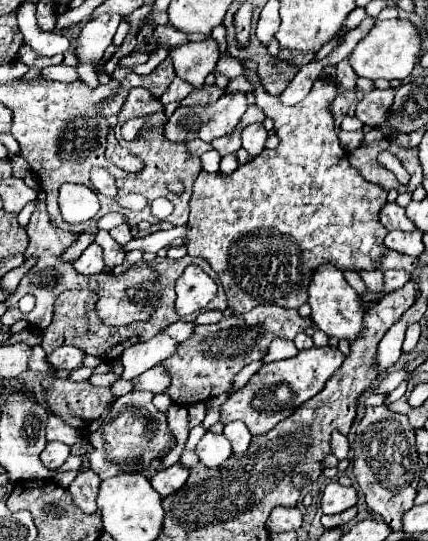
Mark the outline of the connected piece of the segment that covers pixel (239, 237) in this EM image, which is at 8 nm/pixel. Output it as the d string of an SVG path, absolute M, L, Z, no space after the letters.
M317 80L311 88L311 92L307 94L307 98L295 106L283 106L279 104L273 96L269 96L263 86L253 88L253 94L257 98L257 106L265 112L265 116L273 118L275 122L275 134L279 136L279 146L275 150L263 150L257 158L253 158L251 162L247 162L245 166L239 166L233 174L209 174L209 172L201 172L199 178L193 184L193 196L191 196L191 214L189 214L189 224L187 224L187 234L181 238L181 244L187 248L189 256L201 256L209 262L209 266L219 274L219 280L227 292L227 300L229 300L229 308L233 310L233 314L245 314L251 308L259 306L259 304L277 304L281 308L299 308L301 304L307 302L307 284L313 276L313 270L317 270L321 264L335 264L339 270L353 270L357 268L367 268L373 270L375 262L379 260L379 256L383 256L383 252L387 250L383 246L383 238L387 236L387 230L383 228L383 224L379 222L379 212L383 208L383 204L387 204L387 190L377 188L375 184L367 182L355 168L351 168L351 164L347 162L347 152L345 148L341 148L339 138L335 134L333 128L333 116L327 112L327 104L337 96L337 86L335 84L327 84L323 80Z

